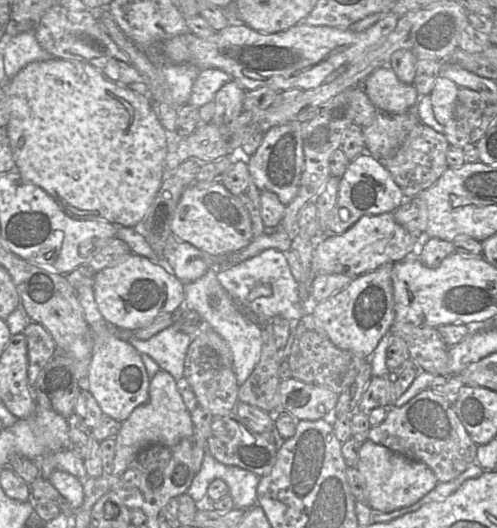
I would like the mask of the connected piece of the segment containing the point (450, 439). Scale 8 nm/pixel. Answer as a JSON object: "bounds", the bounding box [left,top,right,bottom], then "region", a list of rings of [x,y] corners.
{"bounds":[368,388,477,482],"region":[[[431,388],[425,389],[401,407],[391,407],[384,421],[371,427],[368,440],[409,459],[426,464],[438,482],[456,479],[476,463],[477,447],[459,420],[454,404]]]}

